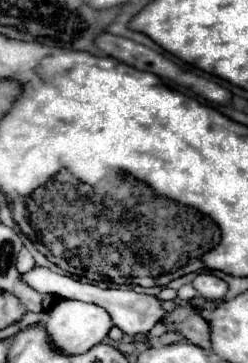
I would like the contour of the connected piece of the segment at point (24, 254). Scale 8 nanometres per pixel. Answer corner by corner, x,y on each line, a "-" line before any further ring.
23,247
23,249
19,251
19,257
17,257
17,269
19,269
21,273
27,273
27,271
31,271
31,267
35,267
35,259
33,259
31,253

